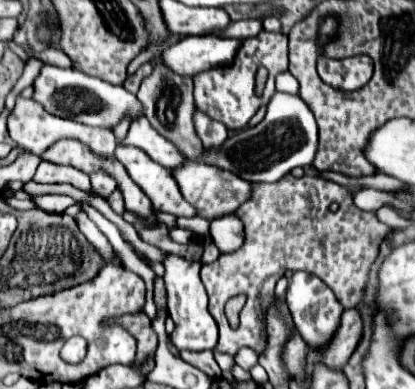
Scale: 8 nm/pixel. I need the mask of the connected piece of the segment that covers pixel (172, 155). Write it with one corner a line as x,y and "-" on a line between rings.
140,118
140,122
132,122
124,144
142,148
152,160
156,160
158,164
170,170
176,170
186,164
186,158
184,154
180,154
176,144
164,138
162,134
158,134
146,118

